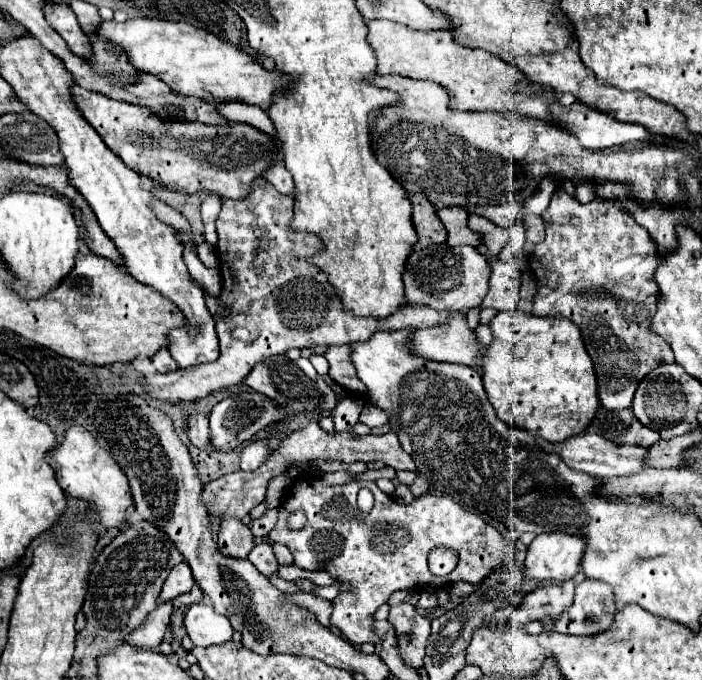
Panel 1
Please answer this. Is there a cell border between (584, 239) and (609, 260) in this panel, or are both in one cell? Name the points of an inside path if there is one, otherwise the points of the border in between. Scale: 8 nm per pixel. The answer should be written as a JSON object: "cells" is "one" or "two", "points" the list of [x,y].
{"cells":"one","points":[[595,252]]}

